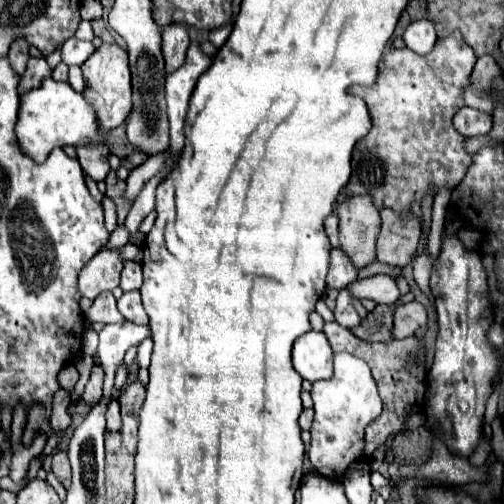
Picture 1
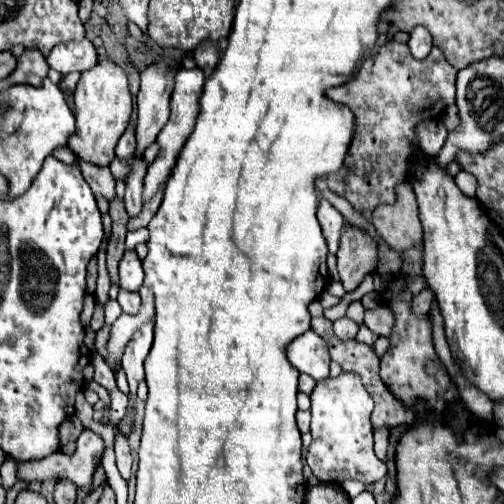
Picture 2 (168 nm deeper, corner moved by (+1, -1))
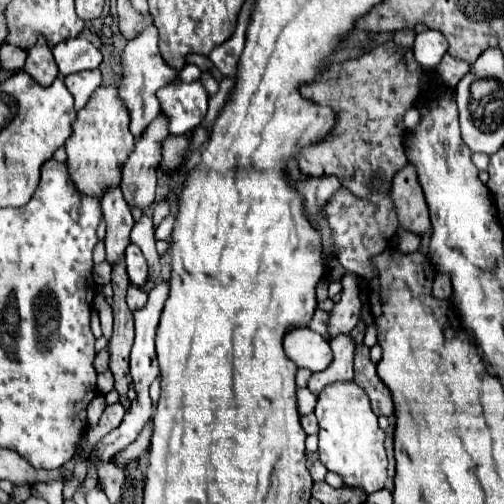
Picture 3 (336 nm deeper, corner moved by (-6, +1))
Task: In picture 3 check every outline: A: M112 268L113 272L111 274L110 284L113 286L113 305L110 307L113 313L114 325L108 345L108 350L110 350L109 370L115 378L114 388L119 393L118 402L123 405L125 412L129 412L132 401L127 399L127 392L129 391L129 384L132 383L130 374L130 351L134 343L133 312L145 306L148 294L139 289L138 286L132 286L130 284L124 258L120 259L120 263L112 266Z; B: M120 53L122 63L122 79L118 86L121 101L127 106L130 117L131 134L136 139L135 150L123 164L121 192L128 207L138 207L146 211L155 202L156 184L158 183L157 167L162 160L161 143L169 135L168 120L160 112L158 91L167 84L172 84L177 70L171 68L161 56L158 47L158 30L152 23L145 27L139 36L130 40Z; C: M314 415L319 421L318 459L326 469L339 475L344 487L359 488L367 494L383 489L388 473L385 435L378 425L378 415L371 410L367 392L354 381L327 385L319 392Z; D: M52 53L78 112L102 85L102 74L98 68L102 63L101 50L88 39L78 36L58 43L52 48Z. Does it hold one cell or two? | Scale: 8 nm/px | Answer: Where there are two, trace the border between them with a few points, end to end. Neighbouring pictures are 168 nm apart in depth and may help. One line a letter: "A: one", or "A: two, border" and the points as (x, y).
A: two, border (130, 284), (125, 291), (125, 301), (126, 306), (132, 312)
B: two, border (160, 112), (144, 128), (136, 140)
C: one
D: two, border (97, 68), (71, 72), (64, 77)

